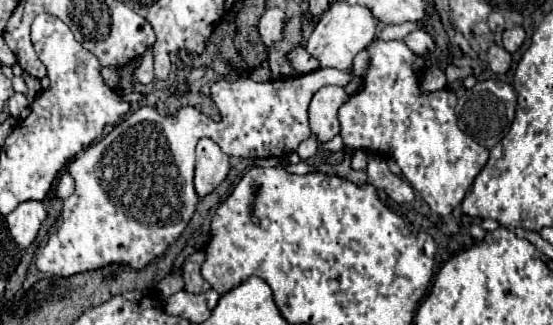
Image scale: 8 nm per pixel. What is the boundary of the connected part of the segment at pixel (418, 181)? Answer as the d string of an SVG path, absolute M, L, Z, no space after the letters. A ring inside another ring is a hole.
M373 41L367 47L371 65L365 87L339 109L341 137L347 147L375 149L379 157L393 157L411 187L427 201L433 213L449 215L485 167L489 151L467 137L455 117L457 95L451 89L419 95L419 75L411 69L413 53L403 41Z

